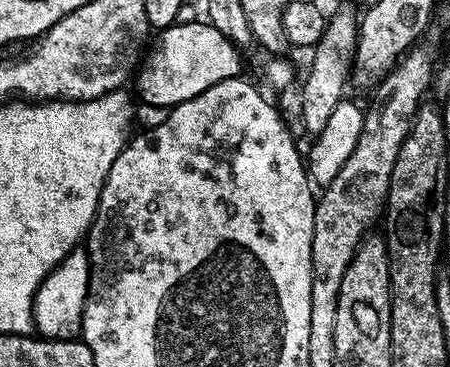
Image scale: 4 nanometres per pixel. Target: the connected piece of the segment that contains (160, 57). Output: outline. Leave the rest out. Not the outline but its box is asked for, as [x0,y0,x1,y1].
[134,20,242,107]

